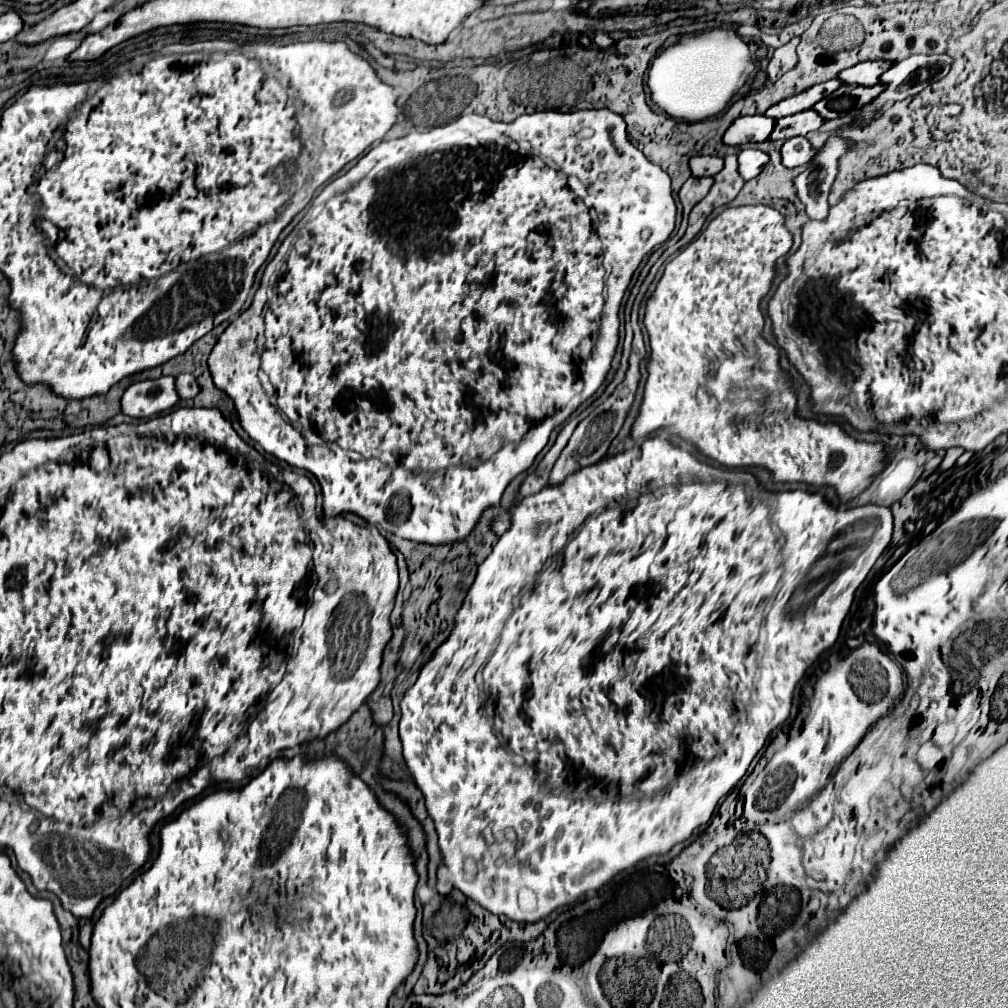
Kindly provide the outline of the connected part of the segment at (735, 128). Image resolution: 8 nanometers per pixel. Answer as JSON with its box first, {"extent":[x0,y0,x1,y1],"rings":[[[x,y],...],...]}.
{"extent":[723,115,775,145],"rings":[[[753,115],[753,117],[739,117],[727,129],[723,141],[727,145],[743,145],[743,143],[759,143],[767,141],[775,127],[775,119],[767,115]]]}

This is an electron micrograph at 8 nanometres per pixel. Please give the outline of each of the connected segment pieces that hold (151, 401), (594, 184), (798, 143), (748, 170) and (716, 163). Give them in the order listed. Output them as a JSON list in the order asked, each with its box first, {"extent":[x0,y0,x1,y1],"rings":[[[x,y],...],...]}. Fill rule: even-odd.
[{"extent":[121,377,179,419],"rings":[[[173,377],[137,381],[123,393],[121,413],[135,419],[145,419],[171,409],[173,405],[177,405],[177,401],[179,399]]]},{"extent":[209,109,675,545],"rings":[[[609,109],[575,113],[541,111],[521,115],[511,123],[491,121],[489,117],[475,113],[463,115],[449,125],[435,127],[425,133],[413,131],[393,141],[381,141],[345,175],[333,179],[315,199],[311,213],[307,213],[301,225],[292,230],[267,265],[261,285],[253,297],[253,305],[219,337],[209,355],[209,369],[215,385],[233,399],[235,409],[239,411],[241,427],[253,441],[277,459],[317,477],[323,493],[325,517],[353,513],[363,517],[369,525],[409,541],[433,545],[453,543],[465,539],[473,531],[481,513],[501,501],[501,495],[511,479],[533,465],[535,457],[547,445],[549,433],[601,387],[607,371],[611,369],[611,359],[619,343],[619,305],[633,271],[647,253],[669,239],[673,229],[675,201],[671,195],[671,179],[659,165],[647,161],[645,155],[627,141],[625,121],[621,115],[611,113]],[[569,175],[577,177],[585,185],[589,197],[593,199],[591,207],[577,201],[577,195],[567,187]],[[277,273],[279,279],[275,283],[275,297],[263,319],[261,316],[268,303],[267,290],[270,290]],[[261,331],[265,331],[263,353],[261,347],[257,347],[257,343],[261,343]],[[259,365],[275,385],[277,407],[271,405],[261,387],[257,377]]]},{"extent":[781,137,815,169],"rings":[[[791,137],[781,147],[783,165],[789,167],[789,169],[807,165],[813,159],[813,155],[815,155],[815,151],[813,151],[813,147],[811,147],[807,137]]]},{"extent":[739,149,769,181],"rings":[[[743,149],[739,153],[739,173],[745,181],[757,177],[769,163],[769,155],[759,149]]]},{"extent":[689,157,723,177],"rings":[[[693,157],[689,165],[695,177],[713,177],[723,169],[723,159],[721,157]]]}]

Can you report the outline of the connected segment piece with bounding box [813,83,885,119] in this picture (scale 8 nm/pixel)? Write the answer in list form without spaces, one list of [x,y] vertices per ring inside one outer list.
[[[881,83],[873,85],[873,87],[841,85],[835,93],[827,95],[819,103],[815,103],[813,109],[823,119],[837,119],[837,117],[843,117],[851,111],[865,107],[865,103],[871,103],[873,99],[877,99],[877,95],[881,95],[881,91],[885,91],[885,85],[881,85]]]

